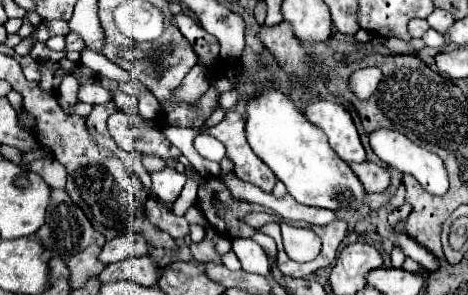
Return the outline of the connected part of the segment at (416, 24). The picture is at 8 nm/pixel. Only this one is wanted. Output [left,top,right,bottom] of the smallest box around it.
[408,19,430,37]

